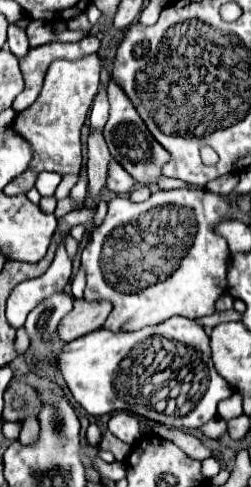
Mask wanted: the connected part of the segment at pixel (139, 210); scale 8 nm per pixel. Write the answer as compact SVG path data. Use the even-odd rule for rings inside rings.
M153 189L153 195L143 203L133 203L127 197L113 197L107 217L99 229L91 233L91 243L83 249L83 267L87 273L85 299L109 301L113 305L111 317L103 329L137 331L149 325L159 325L175 315L197 319L215 313L215 301L227 291L227 241L215 235L213 227L229 213L229 203L205 189Z

